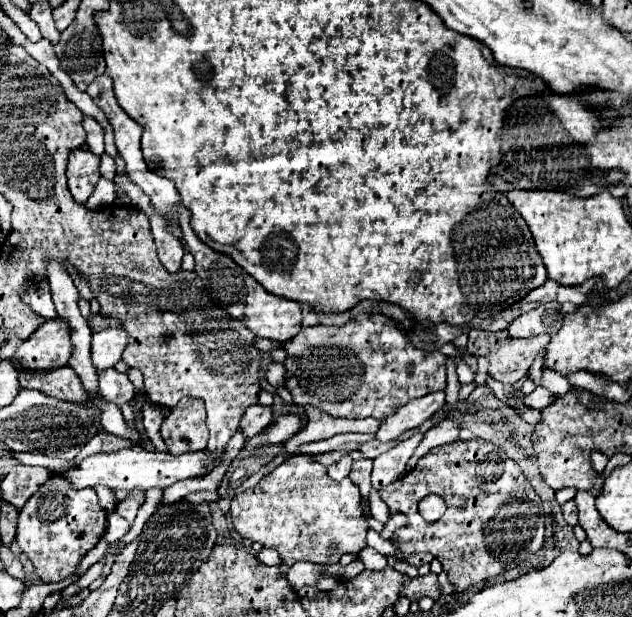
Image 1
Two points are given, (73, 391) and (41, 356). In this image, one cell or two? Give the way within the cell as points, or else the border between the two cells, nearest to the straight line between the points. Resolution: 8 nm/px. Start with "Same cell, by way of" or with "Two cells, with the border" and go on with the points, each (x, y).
Two cells, with the border (18, 372), (20, 372), (20, 370), (32, 372), (52, 371), (53, 369), (68, 366)

